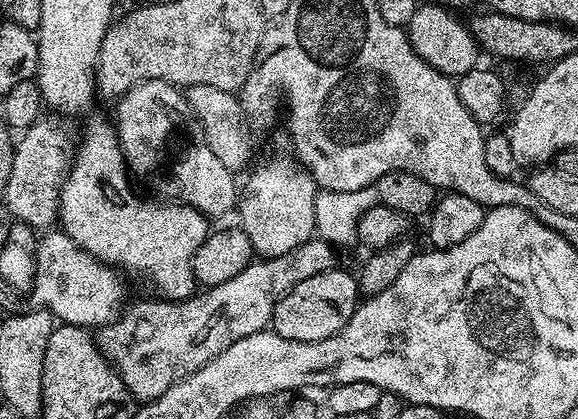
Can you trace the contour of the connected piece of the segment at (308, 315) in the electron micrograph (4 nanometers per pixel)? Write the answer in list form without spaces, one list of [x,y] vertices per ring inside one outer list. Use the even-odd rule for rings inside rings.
[[[342,268],[326,270],[309,280],[301,280],[275,305],[269,326],[285,340],[298,342],[320,342],[345,328],[359,305],[361,295],[354,273],[346,274]]]

